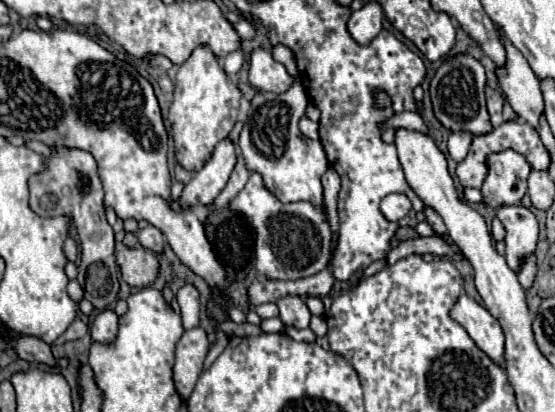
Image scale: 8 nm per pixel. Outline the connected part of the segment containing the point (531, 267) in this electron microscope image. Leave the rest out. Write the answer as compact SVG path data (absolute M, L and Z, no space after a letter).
M528 256L528 260L524 260L524 264L520 264L520 272L518 272L518 282L524 288L532 286L532 280L536 276L536 256Z

